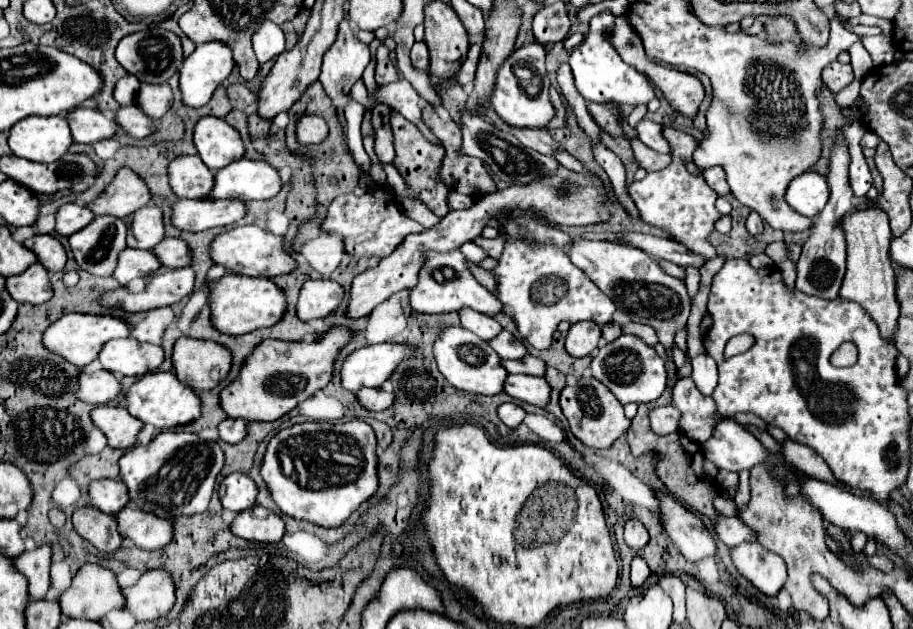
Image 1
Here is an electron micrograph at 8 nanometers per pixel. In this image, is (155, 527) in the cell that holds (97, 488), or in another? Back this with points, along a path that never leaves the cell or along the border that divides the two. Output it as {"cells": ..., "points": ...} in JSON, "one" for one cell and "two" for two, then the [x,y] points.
{"cells":"two","points":[[115,516],[116,514],[118,514],[118,512],[120,512],[120,510],[122,510],[122,508],[124,508],[124,506],[127,506],[129,503]]}

